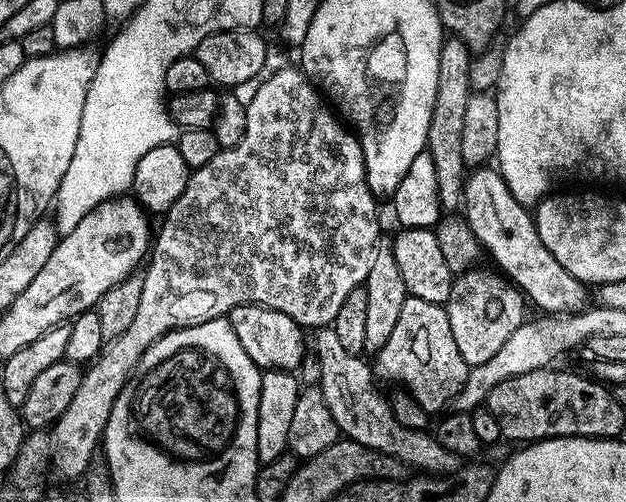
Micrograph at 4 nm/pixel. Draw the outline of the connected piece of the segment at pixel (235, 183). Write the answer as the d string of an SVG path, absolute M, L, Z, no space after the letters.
M287 67L276 71L276 75L266 77L260 83L260 91L252 99L252 103L246 107L246 126L240 143L236 143L231 149L219 149L216 159L212 163L204 163L204 167L193 170L187 179L187 186L183 194L172 204L161 218L162 226L157 226L156 236L152 241L152 248L148 254L148 260L144 265L142 278L144 279L144 291L140 294L140 308L136 310L136 319L132 319L132 327L124 331L116 339L105 342L100 354L89 362L88 368L83 372L80 387L76 387L76 395L72 395L72 403L58 416L52 426L52 469L55 469L62 477L78 477L89 470L94 458L94 449L99 448L102 440L102 432L106 430L108 415L112 415L112 407L124 387L124 383L138 366L138 361L164 335L168 335L177 329L196 327L200 323L208 323L217 317L226 317L241 305L263 305L276 311L284 311L284 315L291 317L294 322L303 327L309 327L317 331L323 327L333 326L336 319L336 311L344 299L348 299L348 291L359 288L365 282L368 275L368 267L372 263L374 249L380 244L378 237L378 205L379 202L370 194L370 188L366 182L364 171L364 155L358 142L357 136L339 118L335 110L324 100L313 81L298 67Z

